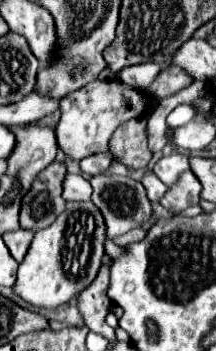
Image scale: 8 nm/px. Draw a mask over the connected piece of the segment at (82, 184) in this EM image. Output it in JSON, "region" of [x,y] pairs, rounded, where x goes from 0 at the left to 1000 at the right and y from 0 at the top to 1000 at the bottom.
{"region":[[[310,496],[301,519],[292,519],[292,558],[301,558],[301,570],[412,575],[421,553],[431,553],[431,536],[421,536],[403,507],[384,507],[375,496]]]}

